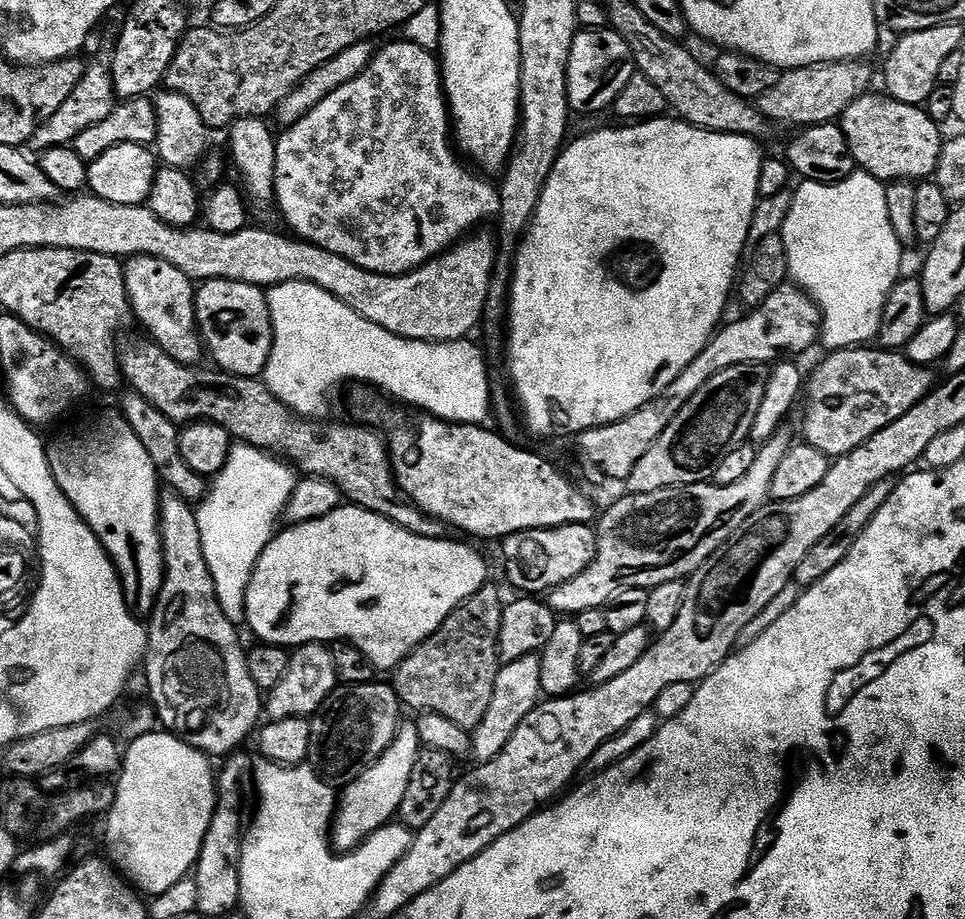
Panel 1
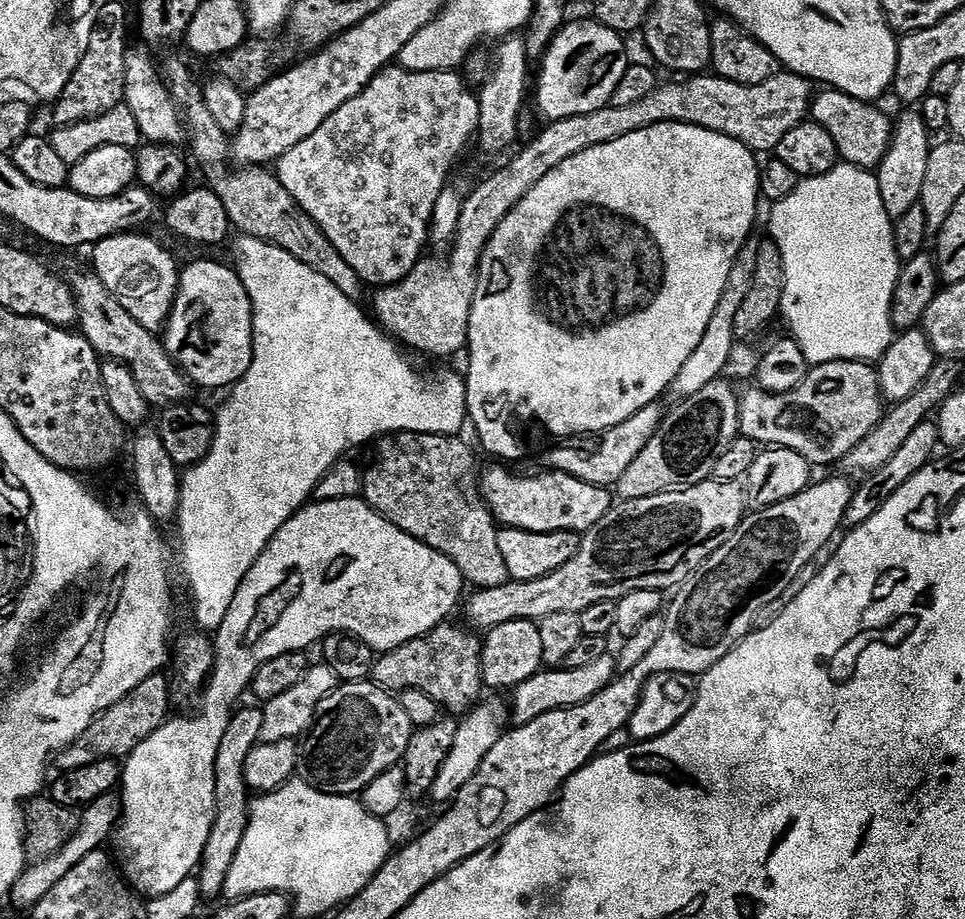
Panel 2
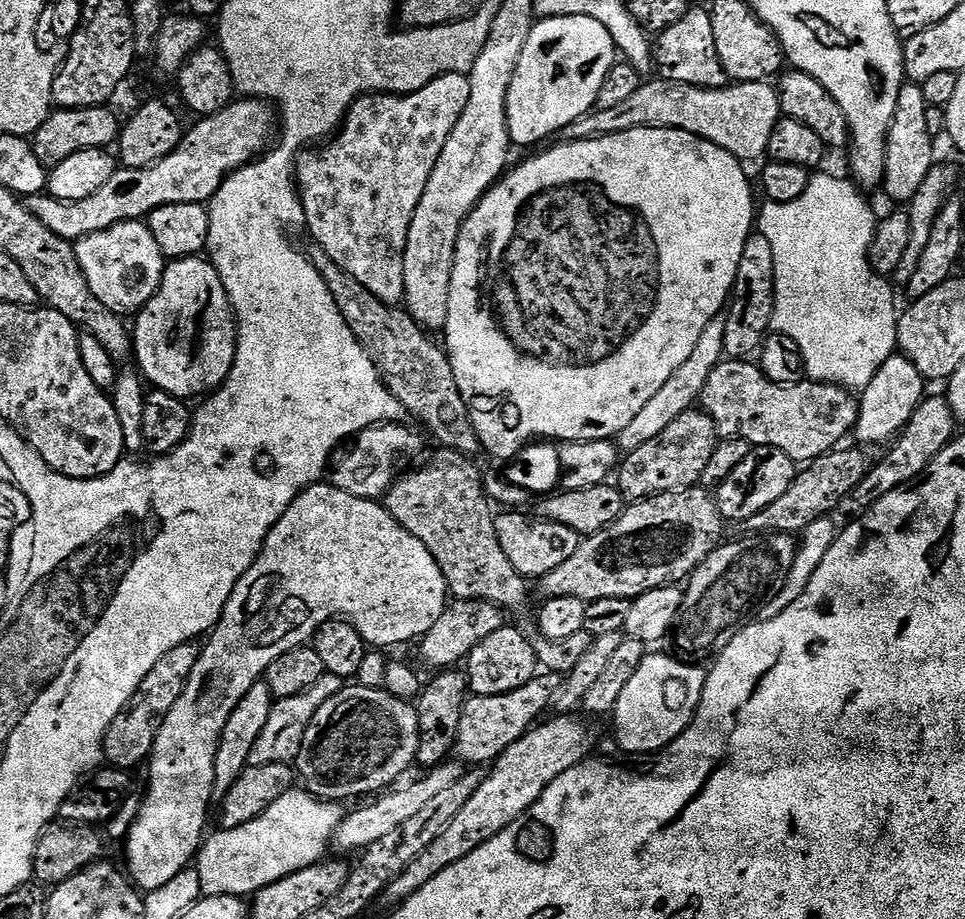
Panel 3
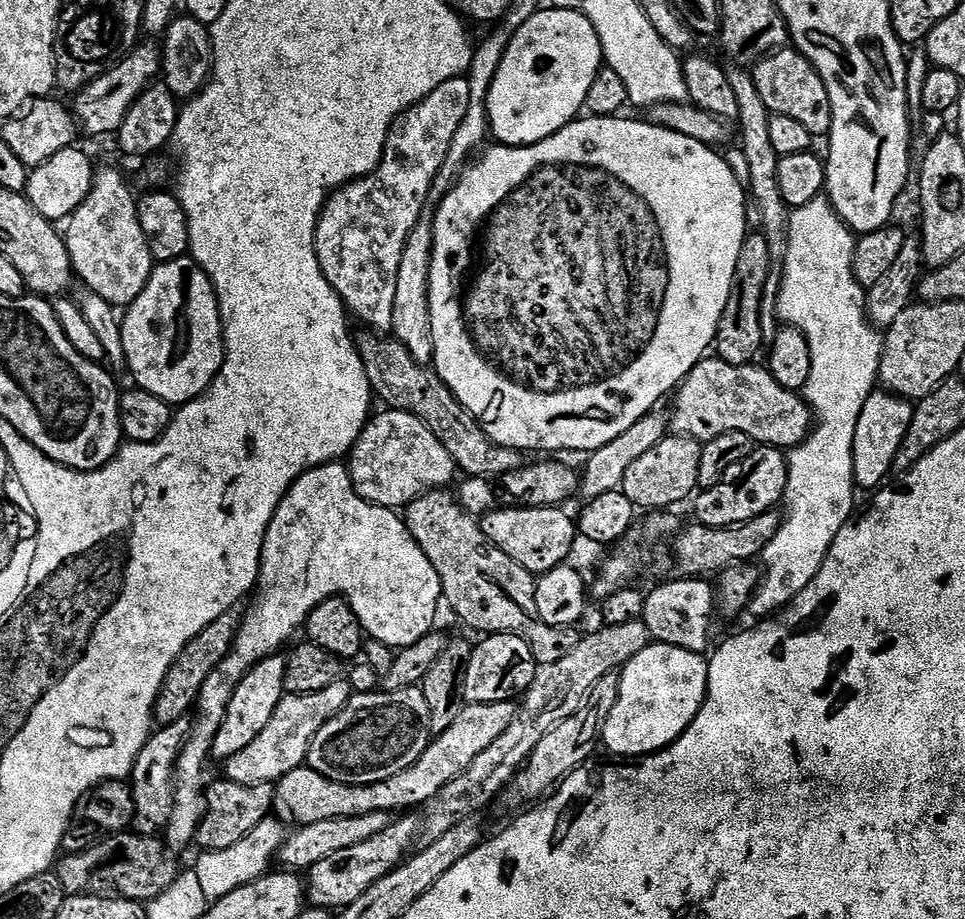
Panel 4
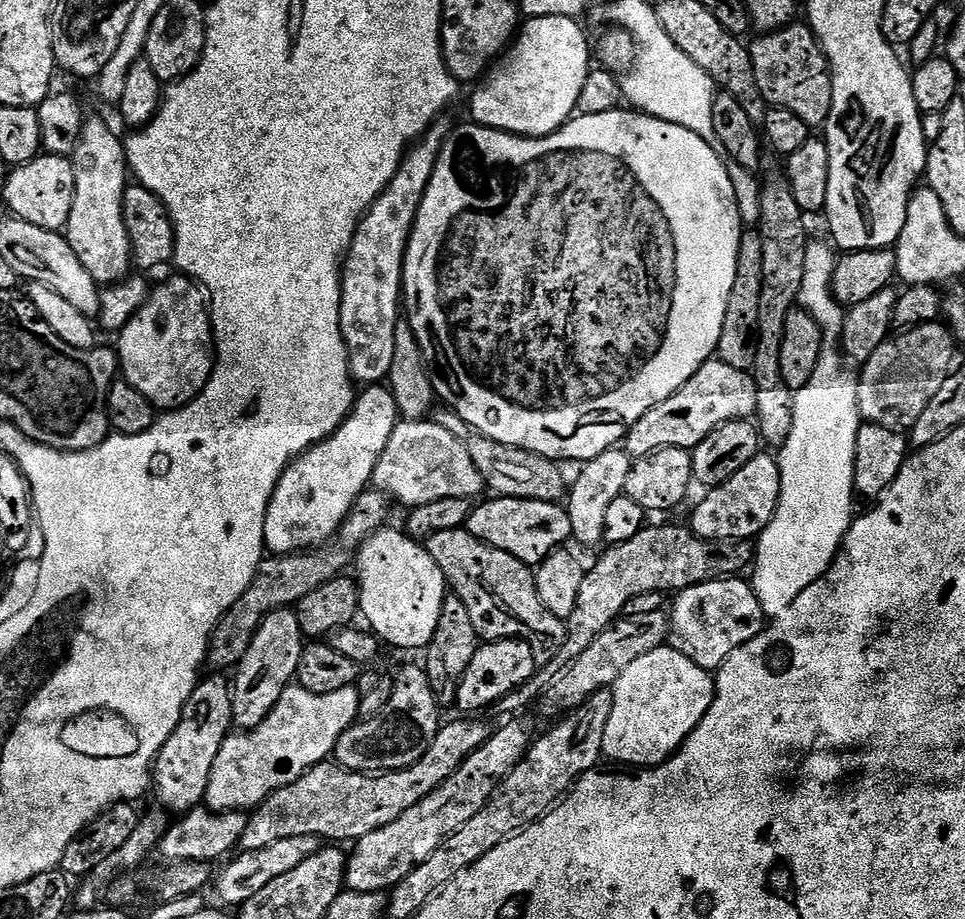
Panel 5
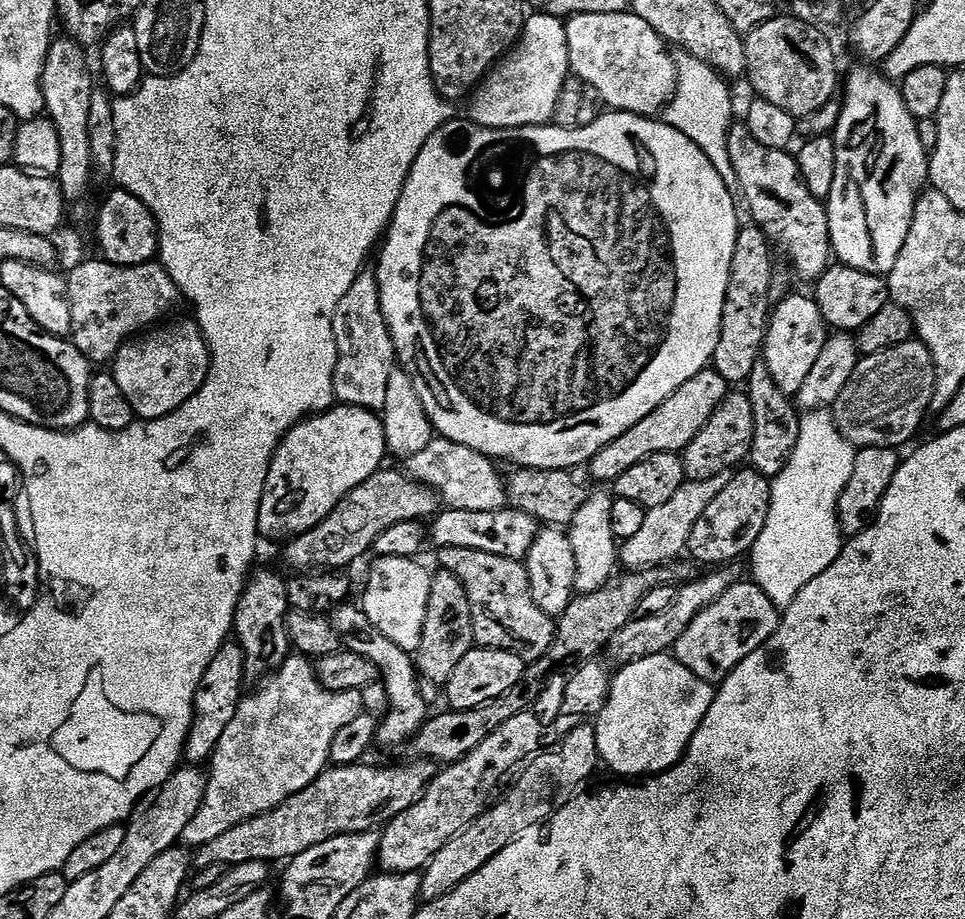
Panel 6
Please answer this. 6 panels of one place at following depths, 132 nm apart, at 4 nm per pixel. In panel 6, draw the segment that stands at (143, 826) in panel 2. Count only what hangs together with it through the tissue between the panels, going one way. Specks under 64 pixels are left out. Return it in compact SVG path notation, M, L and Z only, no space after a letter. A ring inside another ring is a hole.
M340 404L329 408L327 412L301 420L284 435L278 450L272 455L272 465L268 471L264 493L260 495L259 535L263 539L265 536L268 540L284 542L318 526L318 522L328 517L334 506L338 506L338 502L342 502L342 498L350 494L350 490L354 490L354 486L362 486L362 482L366 482L370 474L380 471L387 452L384 421L369 408ZM382 556L373 559L368 572L368 589L364 592L364 613L402 650L415 654L422 642L422 630L426 622L426 610L430 602L432 576L415 559L407 556Z

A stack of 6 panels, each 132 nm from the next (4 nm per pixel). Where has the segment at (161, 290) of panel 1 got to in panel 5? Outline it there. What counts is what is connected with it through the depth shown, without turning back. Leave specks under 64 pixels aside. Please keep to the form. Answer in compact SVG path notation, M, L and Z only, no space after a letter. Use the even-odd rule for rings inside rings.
M85 119L70 159L74 170L74 206L70 210L66 229L68 241L74 254L78 254L78 262L82 262L82 266L86 266L90 278L94 278L96 283L101 286L116 284L125 279L133 267L130 234L126 234L126 222L122 218L122 198L130 183L128 159L124 153L124 140L116 137L108 129L106 121Z

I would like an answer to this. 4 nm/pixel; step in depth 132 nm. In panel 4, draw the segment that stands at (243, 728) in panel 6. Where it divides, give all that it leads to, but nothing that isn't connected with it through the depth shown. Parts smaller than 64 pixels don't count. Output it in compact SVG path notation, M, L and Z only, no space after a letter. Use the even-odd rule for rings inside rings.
M343 679L314 694L284 695L278 702L278 710L274 710L274 718L266 722L266 730L262 730L262 734L242 750L242 754L226 761L227 779L239 784L272 784L290 774L290 770L301 767L307 761L314 734L318 734L318 730L322 730L322 726L326 726L326 722L346 706L353 694L351 684Z

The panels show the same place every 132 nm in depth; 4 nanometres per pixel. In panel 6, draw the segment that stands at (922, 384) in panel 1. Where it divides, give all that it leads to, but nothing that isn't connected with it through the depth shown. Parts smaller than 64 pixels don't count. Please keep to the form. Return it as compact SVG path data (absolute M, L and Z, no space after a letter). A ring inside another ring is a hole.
M711 366L694 374L694 378L690 378L690 382L682 382L682 386L678 386L678 390L674 390L674 394L666 398L666 402L650 410L650 414L646 414L642 422L634 422L634 426L630 426L626 434L618 434L614 442L602 446L602 450L592 456L590 469L592 468L593 478L615 482L622 474L626 474L626 470L630 470L630 466L638 466L638 462L642 462L642 458L650 454L683 453L684 448L694 442L702 426L710 422L714 410L718 410L729 391L730 386L722 378L722 374L718 374Z

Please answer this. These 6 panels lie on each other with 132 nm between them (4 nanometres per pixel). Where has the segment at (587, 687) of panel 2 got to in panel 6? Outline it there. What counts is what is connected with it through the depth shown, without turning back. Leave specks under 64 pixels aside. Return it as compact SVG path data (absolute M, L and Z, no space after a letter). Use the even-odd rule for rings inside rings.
M416 758L411 762L413 764L404 764L401 768L375 768L374 765L368 764L369 762L329 766L321 776L314 778L314 782L310 782L310 786L286 798L286 802L282 802L274 810L258 814L246 822L238 822L238 826L230 826L226 834L218 834L214 842L206 842L202 847L195 849L195 867L201 869L222 864L233 868L242 862L273 862L272 860L287 862L293 856L302 854L335 836L373 831L377 826L387 824L398 814L410 810L410 806L414 806L414 802L423 798L428 787L432 785L432 780L438 771L437 761Z

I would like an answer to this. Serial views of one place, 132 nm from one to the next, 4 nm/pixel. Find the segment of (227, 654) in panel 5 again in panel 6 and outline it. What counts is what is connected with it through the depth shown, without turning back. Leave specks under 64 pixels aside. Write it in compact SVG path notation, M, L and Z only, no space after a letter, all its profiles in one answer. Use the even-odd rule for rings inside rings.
M389 466L381 467L379 472L370 474L362 486L354 486L350 494L334 506L334 510L318 526L301 536L293 536L283 545L284 560L292 570L348 570L355 560L371 553L376 539L390 526L411 520L427 521L441 511L442 501L433 488L418 482L407 471L395 472Z

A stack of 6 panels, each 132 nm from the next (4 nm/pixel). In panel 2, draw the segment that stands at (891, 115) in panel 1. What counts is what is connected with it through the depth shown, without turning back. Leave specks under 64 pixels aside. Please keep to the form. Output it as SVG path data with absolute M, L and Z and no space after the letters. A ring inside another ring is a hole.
M820 90L812 97L811 123L822 126L834 138L837 157L845 164L869 170L879 169L892 141L893 117L888 117L875 103L835 90Z

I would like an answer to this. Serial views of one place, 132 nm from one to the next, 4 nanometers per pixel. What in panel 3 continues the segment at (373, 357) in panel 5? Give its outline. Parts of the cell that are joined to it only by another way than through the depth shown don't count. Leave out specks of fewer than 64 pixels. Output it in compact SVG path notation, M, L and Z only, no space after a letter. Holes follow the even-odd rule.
M447 72L422 86L422 90L404 96L362 96L349 106L344 123L327 146L305 151L299 157L295 175L298 195L304 207L303 223L308 224L309 234L316 239L315 247L346 270L350 278L358 278L358 282L382 302L396 306L403 301L404 255L410 218L414 218L414 210L418 210L422 194L426 194L426 182L430 182L430 174L434 174L434 166L438 166L450 130L458 126L458 118L462 118L462 110L466 110L466 102L470 102L470 82L462 72Z

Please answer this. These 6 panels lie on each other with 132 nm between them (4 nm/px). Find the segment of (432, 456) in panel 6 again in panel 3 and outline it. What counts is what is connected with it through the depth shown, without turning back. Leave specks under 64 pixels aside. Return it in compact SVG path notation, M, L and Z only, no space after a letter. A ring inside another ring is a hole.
M389 422L367 428L358 433L347 446L332 453L326 469L327 483L338 490L346 490L346 494L354 494L354 498L379 501L396 483L396 467L400 459L404 455L416 456L423 448L423 438L414 429L407 428L404 422Z

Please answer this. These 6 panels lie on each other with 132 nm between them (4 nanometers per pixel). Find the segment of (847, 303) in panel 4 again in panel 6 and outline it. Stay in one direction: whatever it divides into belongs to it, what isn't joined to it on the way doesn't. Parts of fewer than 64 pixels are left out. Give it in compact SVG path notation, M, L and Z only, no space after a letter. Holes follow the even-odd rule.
M808 410L801 415L798 446L794 446L794 454L790 454L788 465L771 481L772 501L766 526L750 553L750 560L753 560L751 579L774 602L776 608L783 610L792 605L796 595L840 557L842 533L836 507L846 482L850 482L854 474L857 451L856 445L840 432L831 411Z

